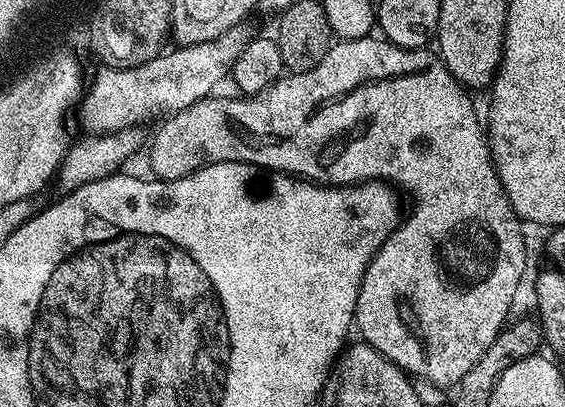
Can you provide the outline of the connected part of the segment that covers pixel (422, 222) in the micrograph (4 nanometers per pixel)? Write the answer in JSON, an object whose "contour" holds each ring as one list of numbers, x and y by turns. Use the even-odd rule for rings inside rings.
{"contour":[[372,35,358,40,342,40,334,43,327,58,315,66,315,70,282,74,265,92,256,92,253,96,232,94,221,96,214,94,204,100,187,106,181,112,174,112,169,121,153,136,153,145,149,148,149,164,153,167,152,175,159,180,178,180,187,174,197,172,206,164,219,162,239,162,240,164,256,164,258,168,267,168,275,172,292,174,298,178,320,182,326,186,355,184,366,180,392,182,394,185,410,188,417,192,417,206,413,214,393,231,383,242,377,257,369,263,361,288,357,292,356,331,361,331,360,339,369,344,379,354,383,354,392,364,397,364,410,377,426,380,440,386,456,386,460,384,463,374,483,358,487,346,495,342,495,338,506,327,510,319,509,307,517,296,517,287,521,284,521,275,525,272,525,236,521,233,522,221,518,219,505,196,505,188,497,176,493,166,493,153,487,139,483,120,477,117,477,108,473,105,470,89,461,84,453,76,434,51,424,48,400,48,397,44,384,38,373,40]]}

